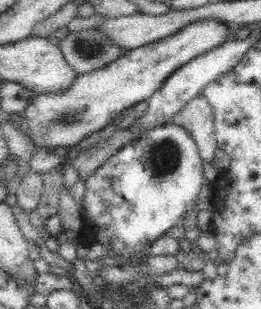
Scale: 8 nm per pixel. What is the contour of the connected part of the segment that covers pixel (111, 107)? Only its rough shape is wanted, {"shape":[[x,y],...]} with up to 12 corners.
{"shape":[[197,21],[33,95],[31,147],[69,147],[231,37]]}

